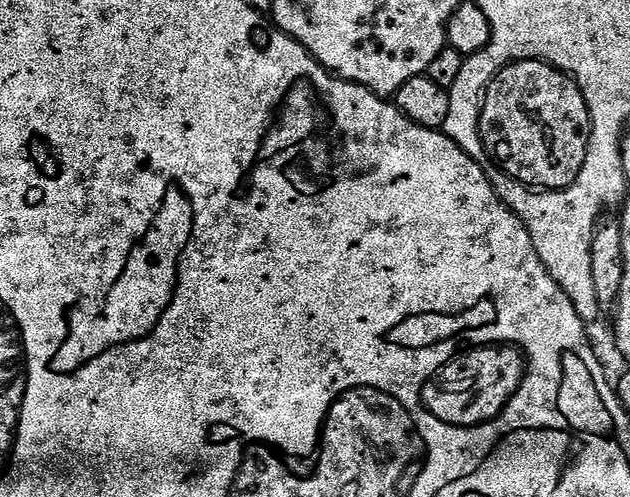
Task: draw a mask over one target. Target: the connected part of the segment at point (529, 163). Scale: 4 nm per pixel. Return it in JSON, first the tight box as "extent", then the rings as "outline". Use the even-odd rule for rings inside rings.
{"extent":[479,59,591,191],"outline":[[[519,59],[502,67],[487,86],[479,114],[479,132],[483,148],[509,177],[521,181],[529,189],[563,191],[577,181],[585,165],[591,140],[591,114],[581,89],[564,71],[541,59]]]}

